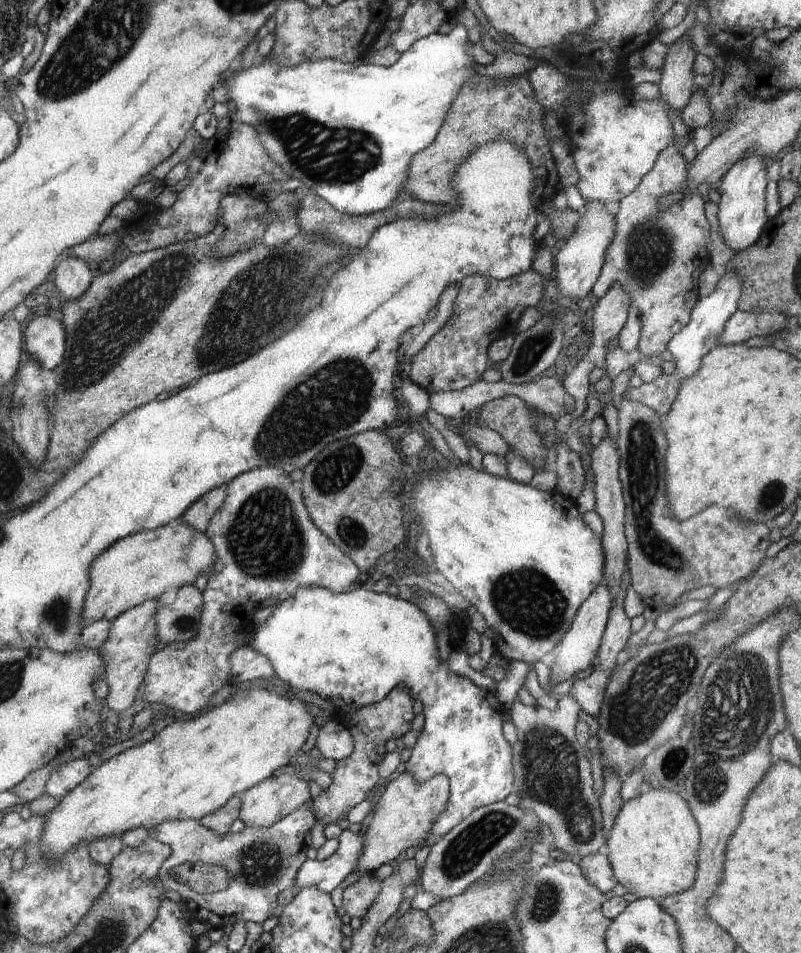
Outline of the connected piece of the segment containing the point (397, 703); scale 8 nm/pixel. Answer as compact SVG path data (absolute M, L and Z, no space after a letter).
M396 686L382 702L364 706L348 714L354 742L352 754L336 764L334 772L331 773L332 784L324 791L315 792L313 799L312 812L314 812L315 820L322 822L322 826L326 827L328 824L338 824L339 821L346 820L348 812L356 804L365 800L366 793L376 786L380 780L378 766L386 754L386 742L397 741L412 729L412 720L415 717L412 704L413 700L410 698L408 688Z

